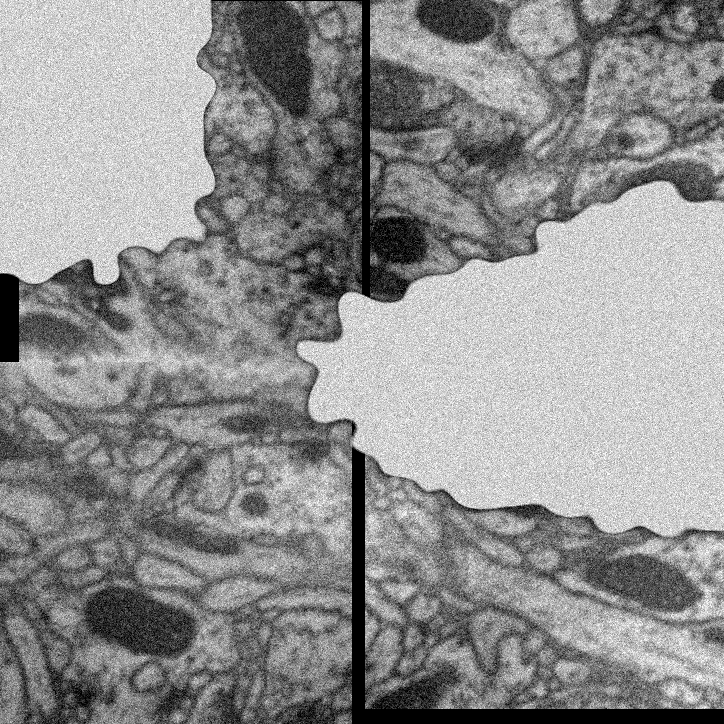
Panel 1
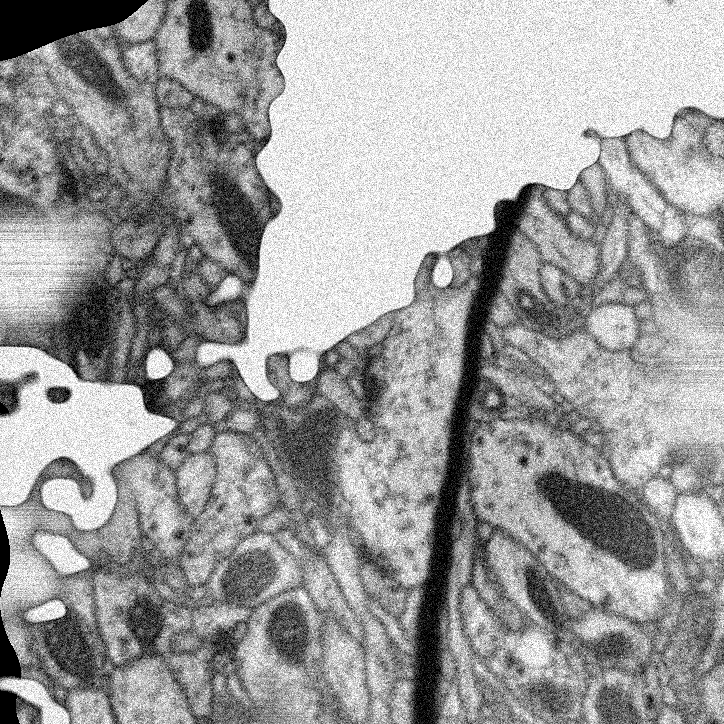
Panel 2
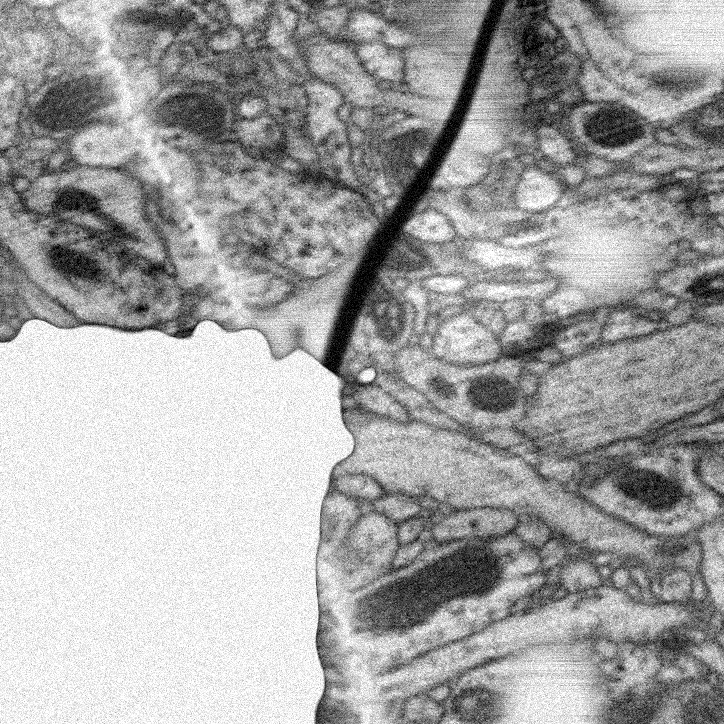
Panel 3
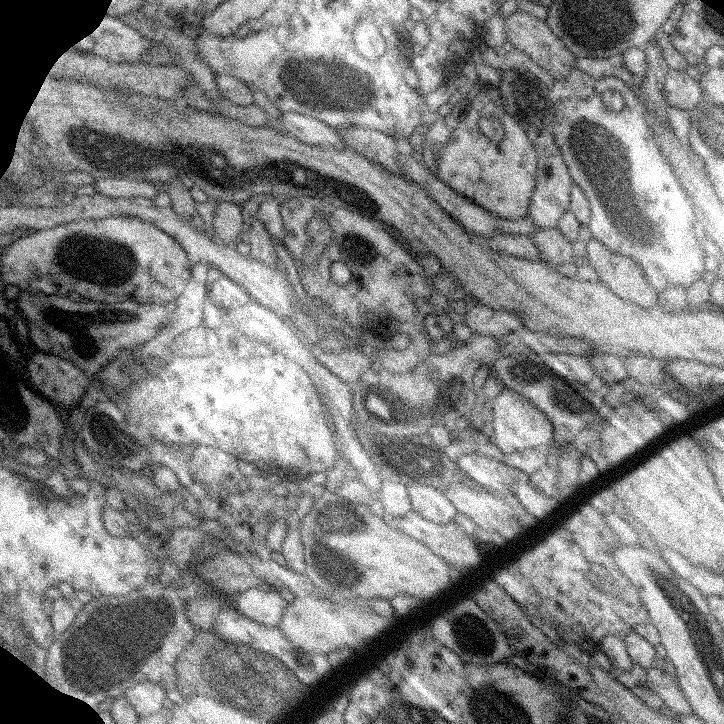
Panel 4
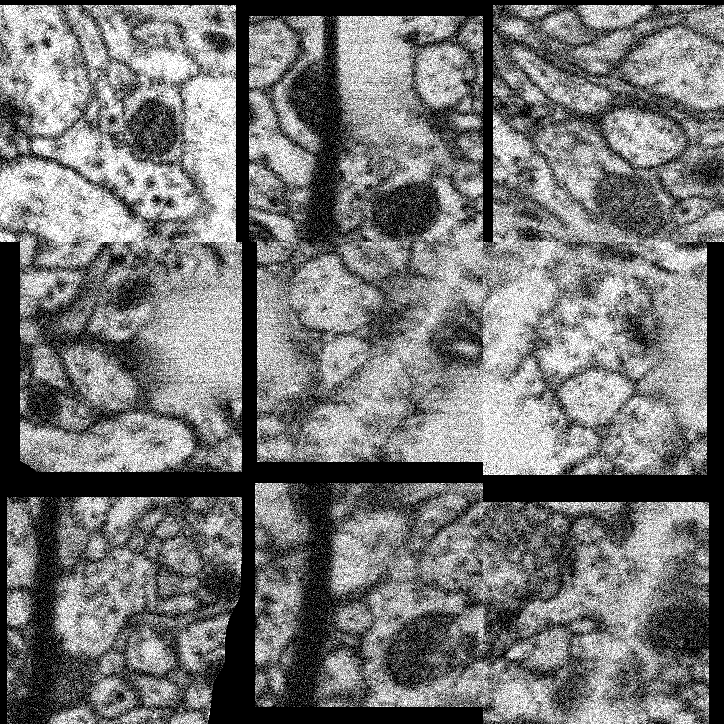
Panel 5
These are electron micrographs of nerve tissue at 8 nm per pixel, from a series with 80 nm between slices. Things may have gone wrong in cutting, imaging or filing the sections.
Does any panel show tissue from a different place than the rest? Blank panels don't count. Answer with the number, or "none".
5

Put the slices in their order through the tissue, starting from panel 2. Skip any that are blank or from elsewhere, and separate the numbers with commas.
2, 1, 4, 3

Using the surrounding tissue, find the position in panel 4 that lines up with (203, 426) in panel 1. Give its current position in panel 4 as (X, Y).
(271, 283)

